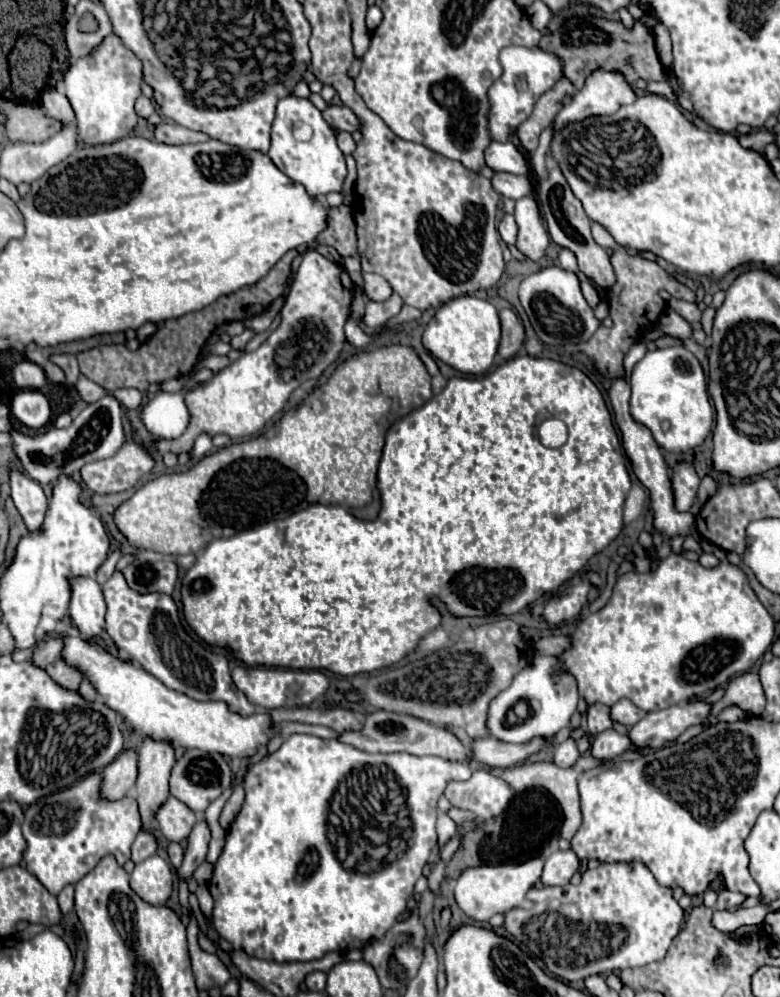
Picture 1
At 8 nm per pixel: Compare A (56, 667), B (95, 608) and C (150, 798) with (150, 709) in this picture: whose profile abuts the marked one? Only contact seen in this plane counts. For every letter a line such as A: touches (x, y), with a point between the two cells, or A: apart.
A: touches (73, 665)
B: touches (82, 637)
C: touches (159, 740)

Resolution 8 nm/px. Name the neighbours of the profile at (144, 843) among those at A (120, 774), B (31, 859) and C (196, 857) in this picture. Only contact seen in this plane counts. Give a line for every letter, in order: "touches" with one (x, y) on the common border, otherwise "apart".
A: apart
B: touches (132, 843)
C: apart

